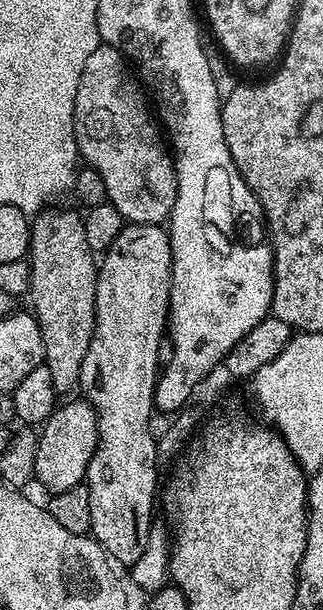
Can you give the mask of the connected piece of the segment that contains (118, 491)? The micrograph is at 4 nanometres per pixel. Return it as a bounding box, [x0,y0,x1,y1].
[77,223,172,567]

